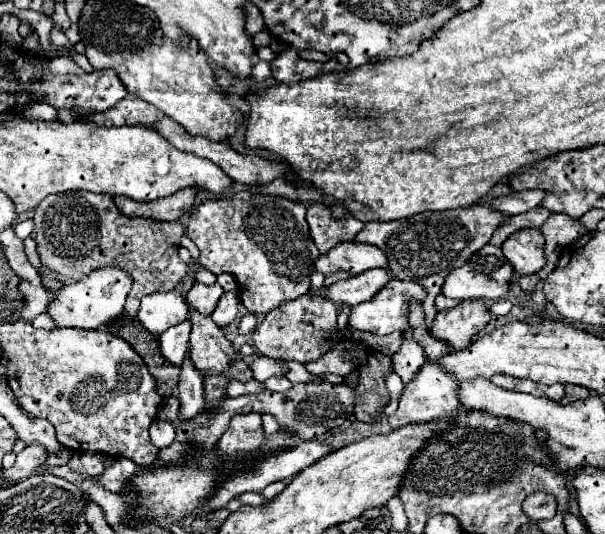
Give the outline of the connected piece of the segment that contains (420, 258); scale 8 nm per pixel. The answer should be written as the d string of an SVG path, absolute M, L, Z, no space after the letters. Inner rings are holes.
M473 205L473 207L461 207L461 209L447 209L447 211L429 211L421 213L409 219L399 219L391 223L365 223L363 231L359 233L361 243L379 245L385 249L389 257L389 269L393 269L395 277L401 281L417 281L419 285L425 285L427 297L423 301L423 313L425 313L425 327L431 329L437 309L435 309L435 297L441 293L441 285L445 277L467 263L467 259L483 249L493 231L499 229L509 217L501 211L489 207L489 205Z

